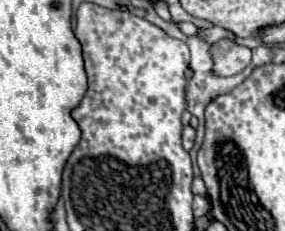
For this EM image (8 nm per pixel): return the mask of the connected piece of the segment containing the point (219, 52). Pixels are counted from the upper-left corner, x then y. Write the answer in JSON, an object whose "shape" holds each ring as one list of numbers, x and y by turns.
{"shape":[[223,38,211,44,211,58,213,58,213,74,233,76,251,62,251,50,239,46,235,40]]}

